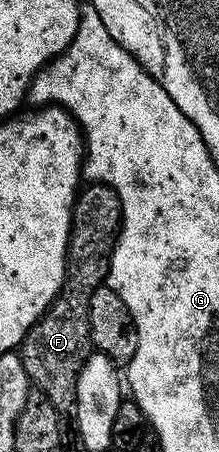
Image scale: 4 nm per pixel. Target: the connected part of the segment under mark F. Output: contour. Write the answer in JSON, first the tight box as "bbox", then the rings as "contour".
{"bbox":[18,182,120,411],"contour":[[[101,182],[85,185],[76,195],[76,203],[72,205],[72,231],[68,237],[68,273],[64,275],[64,283],[56,295],[52,305],[35,324],[28,329],[28,335],[18,347],[22,364],[28,373],[28,381],[39,393],[54,396],[57,411],[71,411],[76,405],[76,385],[78,376],[84,372],[84,361],[93,349],[90,336],[90,296],[98,287],[105,285],[108,277],[108,265],[116,247],[116,237],[120,234],[120,201],[118,192]]]}

